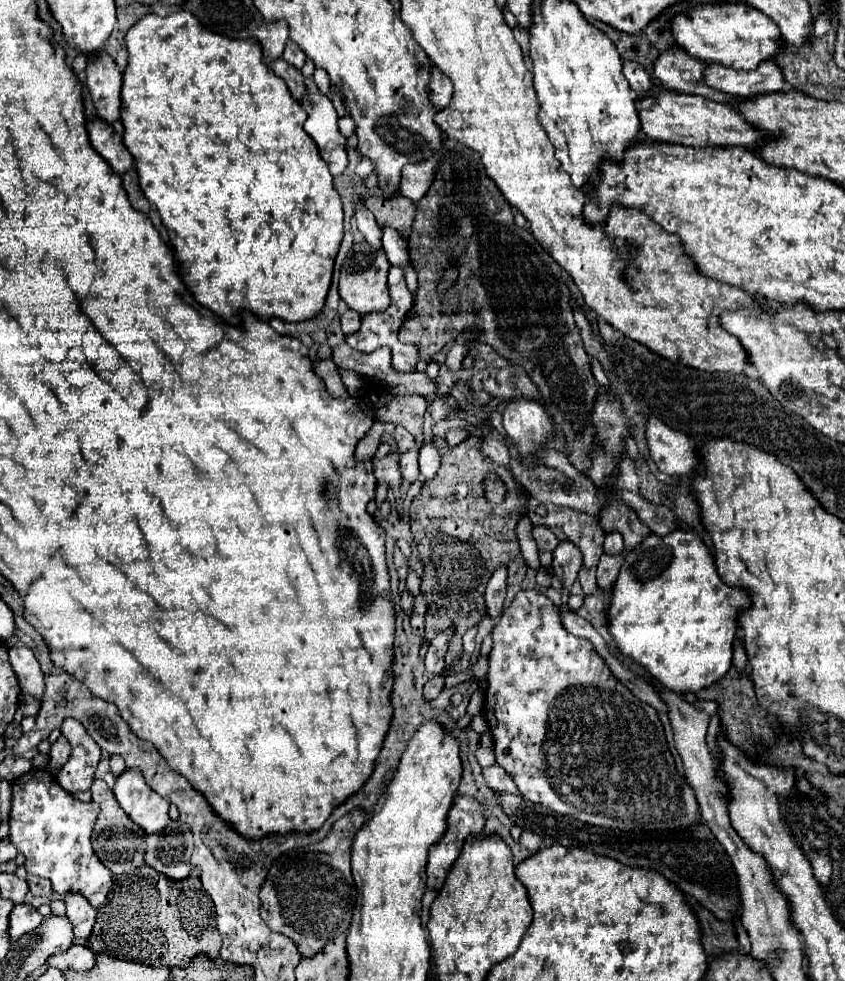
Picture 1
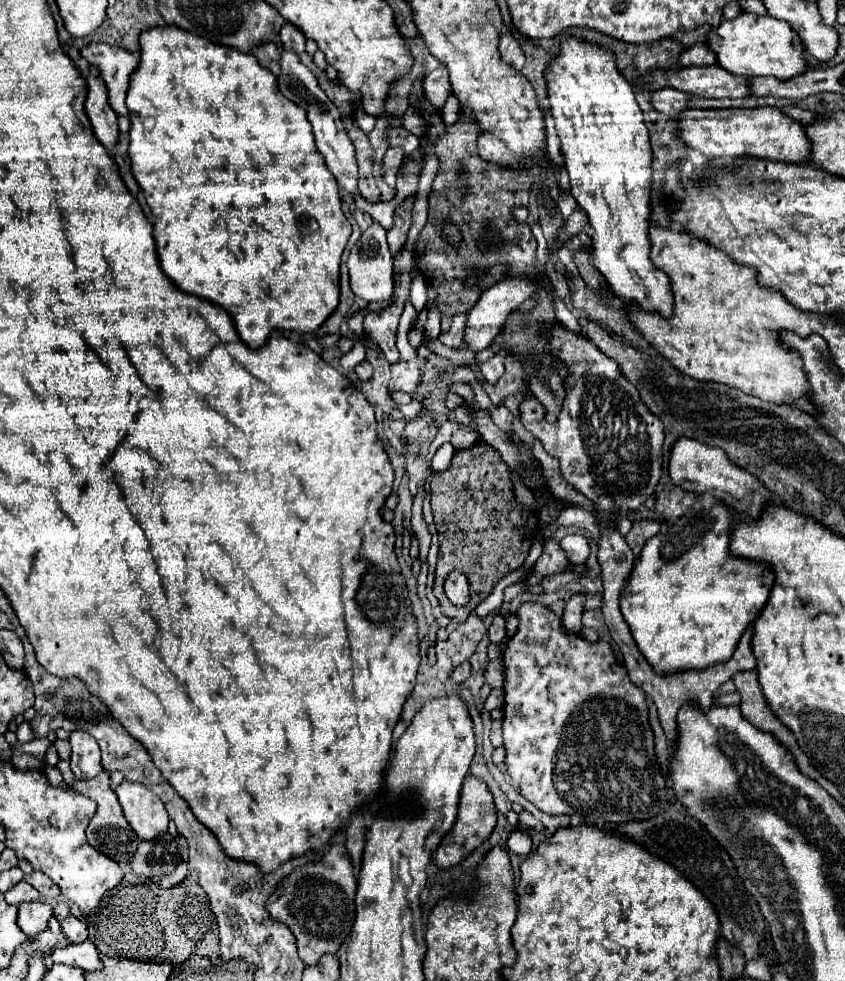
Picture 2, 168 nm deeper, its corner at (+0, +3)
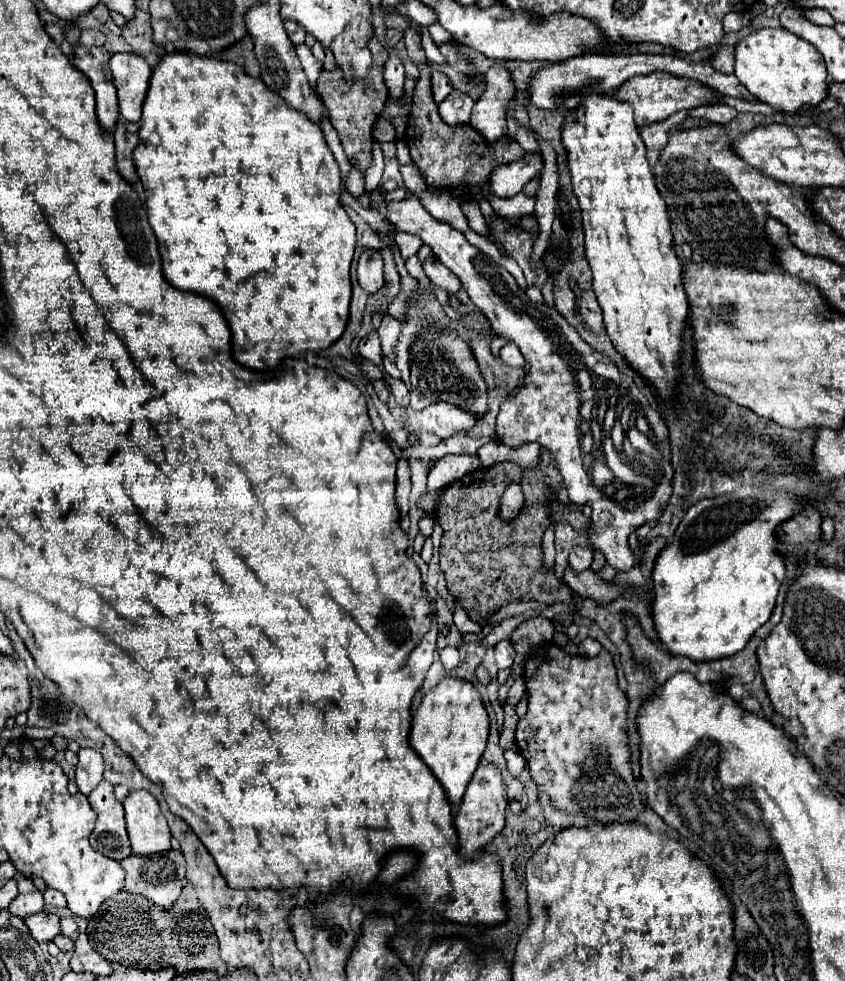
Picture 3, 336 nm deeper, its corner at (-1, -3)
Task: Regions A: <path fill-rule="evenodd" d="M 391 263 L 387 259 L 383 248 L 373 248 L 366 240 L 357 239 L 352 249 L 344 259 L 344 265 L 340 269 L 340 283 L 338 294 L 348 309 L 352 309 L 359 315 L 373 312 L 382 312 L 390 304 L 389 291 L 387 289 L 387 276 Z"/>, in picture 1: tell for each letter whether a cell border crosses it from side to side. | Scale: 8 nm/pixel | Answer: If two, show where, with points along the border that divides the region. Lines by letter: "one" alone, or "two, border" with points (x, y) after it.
A: one

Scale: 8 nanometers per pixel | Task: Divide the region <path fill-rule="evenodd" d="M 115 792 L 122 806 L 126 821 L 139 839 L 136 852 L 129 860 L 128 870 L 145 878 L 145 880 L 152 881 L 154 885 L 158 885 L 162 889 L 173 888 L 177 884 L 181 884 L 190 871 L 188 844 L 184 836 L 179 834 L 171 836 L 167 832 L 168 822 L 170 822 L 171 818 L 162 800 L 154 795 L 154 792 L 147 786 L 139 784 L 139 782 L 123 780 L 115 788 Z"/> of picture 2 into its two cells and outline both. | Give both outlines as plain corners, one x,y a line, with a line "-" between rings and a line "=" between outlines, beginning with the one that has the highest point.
123,780
115,792
124,817
139,841
154,840
166,833
171,818
162,800
147,786
=
167,831
154,840
139,841
129,860
128,870
154,885
169,889
185,880
189,873
186,838
171,836

